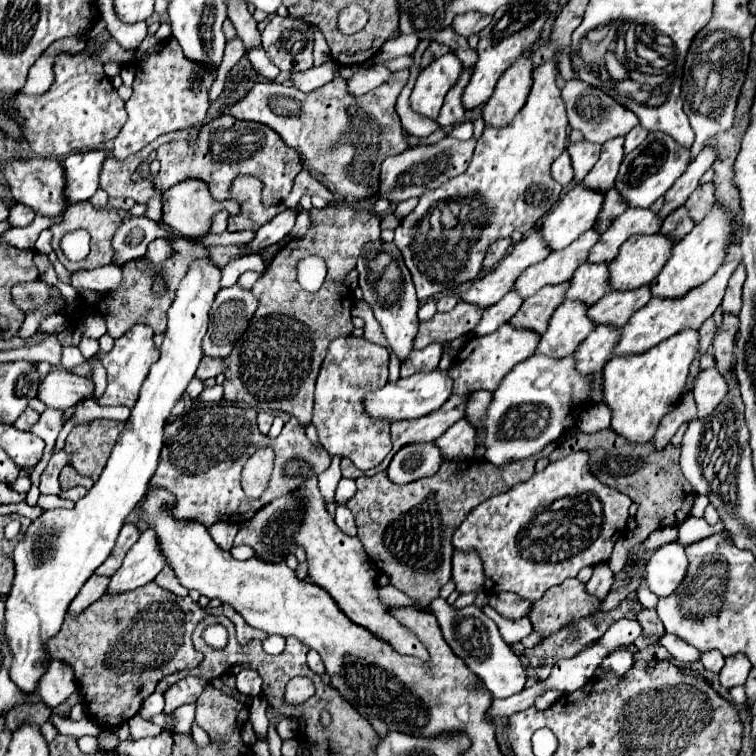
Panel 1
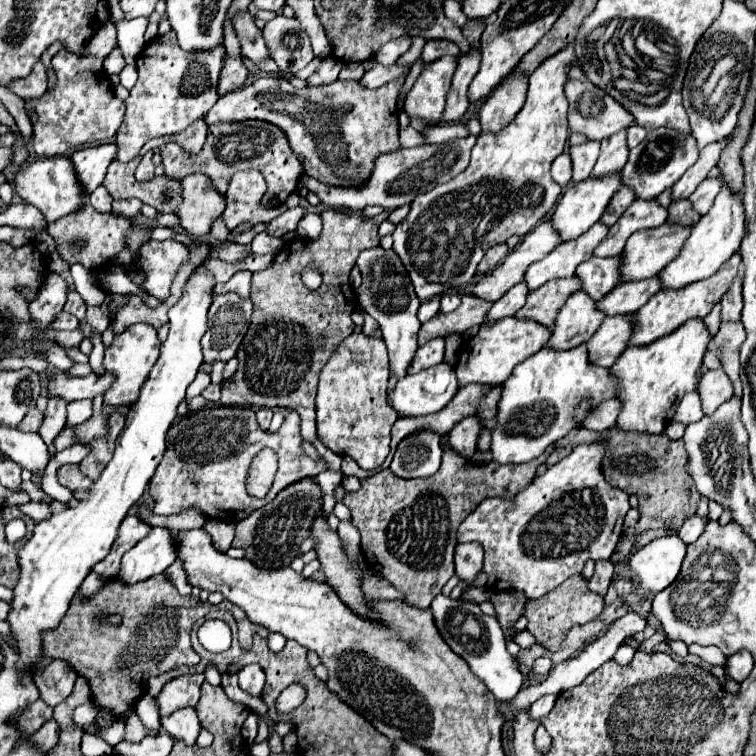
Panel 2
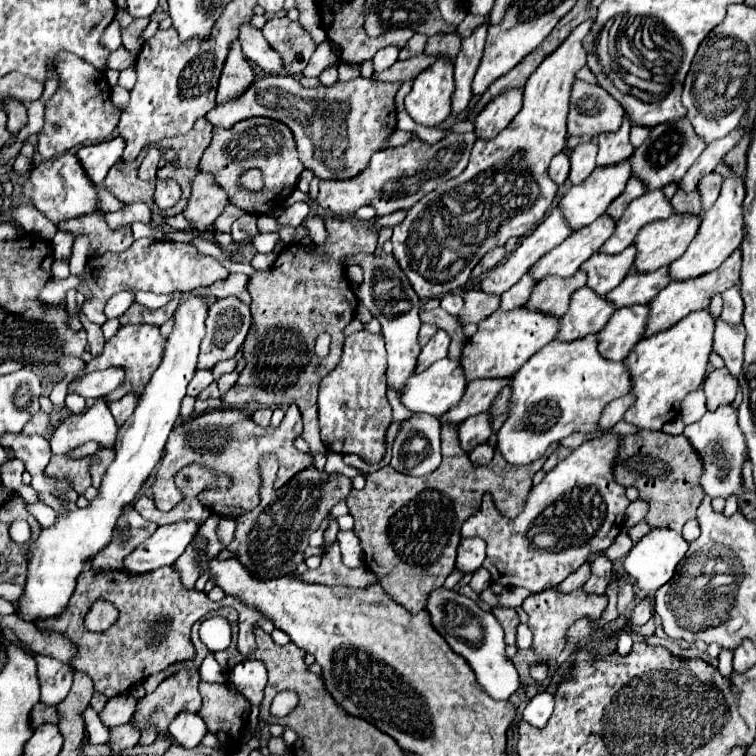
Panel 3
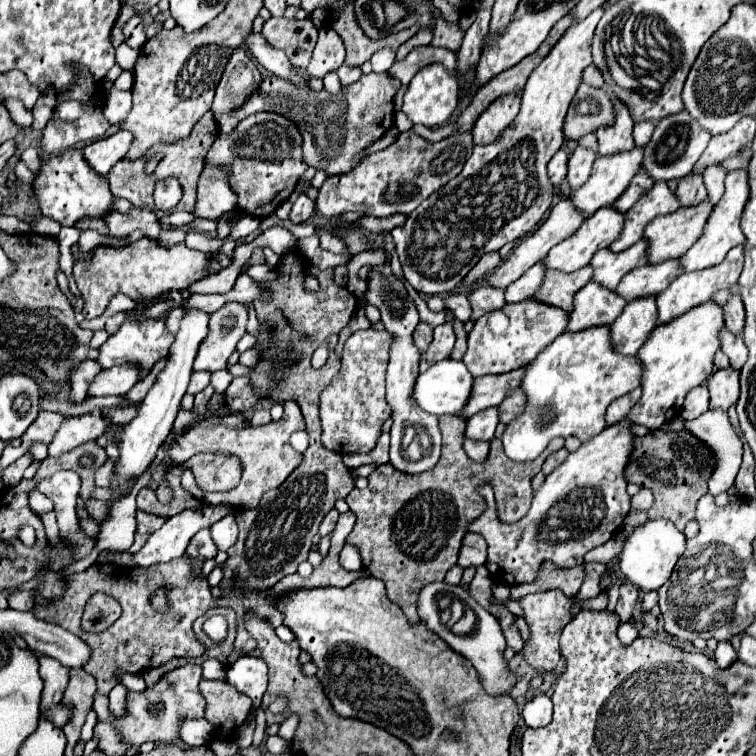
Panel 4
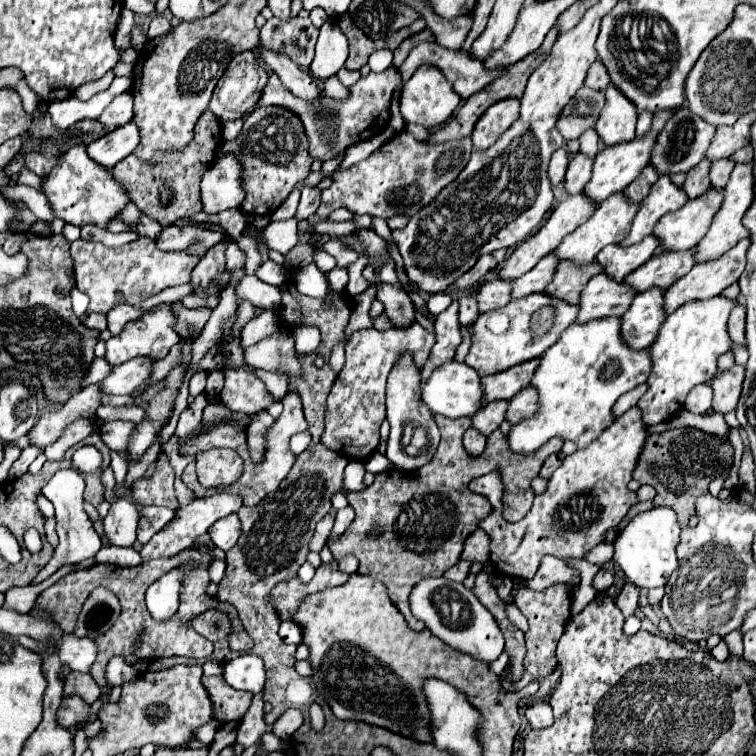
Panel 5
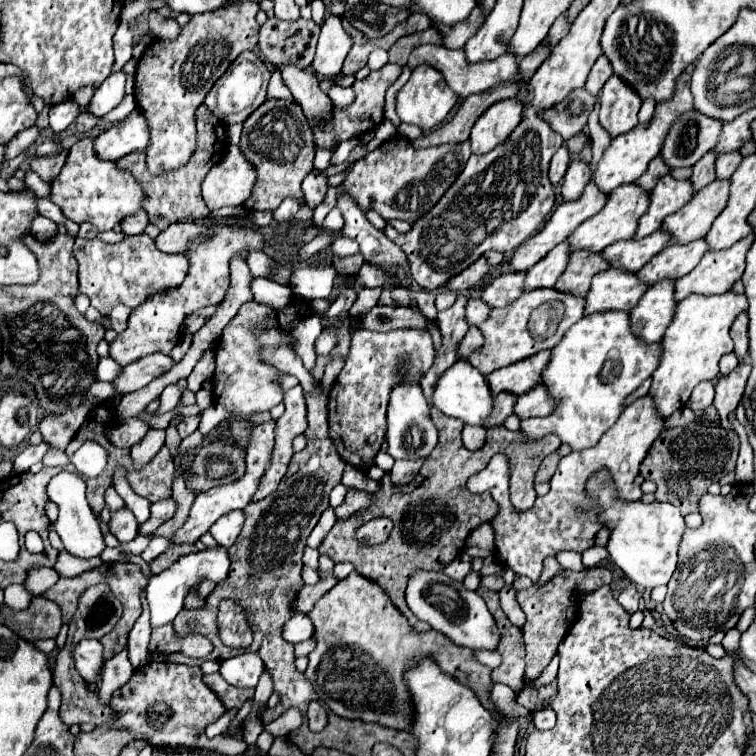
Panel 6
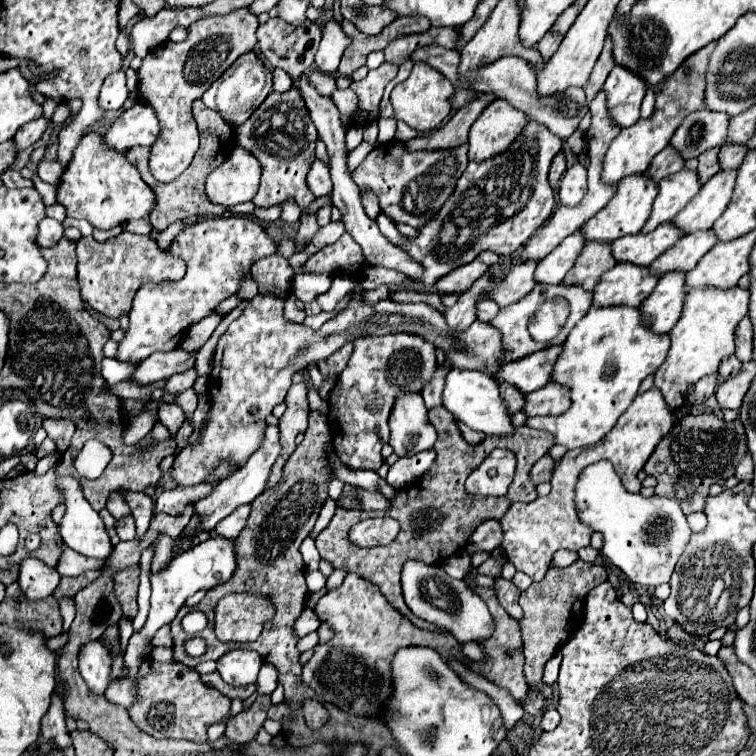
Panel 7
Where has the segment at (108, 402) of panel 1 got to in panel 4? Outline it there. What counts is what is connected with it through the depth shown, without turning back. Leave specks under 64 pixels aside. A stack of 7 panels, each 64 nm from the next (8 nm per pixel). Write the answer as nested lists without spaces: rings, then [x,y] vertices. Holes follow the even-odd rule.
[[[126,320],[116,334],[112,334],[100,348],[100,364],[102,368],[112,368],[116,364],[126,364],[126,362],[138,362],[142,368],[142,374],[146,376],[154,362],[160,358],[168,356],[168,350],[174,342],[174,336],[168,332],[164,320]]]

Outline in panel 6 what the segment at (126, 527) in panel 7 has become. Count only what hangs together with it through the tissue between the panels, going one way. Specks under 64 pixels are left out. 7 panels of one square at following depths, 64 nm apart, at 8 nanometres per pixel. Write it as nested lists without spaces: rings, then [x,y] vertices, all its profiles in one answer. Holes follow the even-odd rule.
[[[122,508],[112,514],[110,520],[110,532],[120,540],[120,542],[130,542],[138,534],[138,524],[134,514],[128,508]]]

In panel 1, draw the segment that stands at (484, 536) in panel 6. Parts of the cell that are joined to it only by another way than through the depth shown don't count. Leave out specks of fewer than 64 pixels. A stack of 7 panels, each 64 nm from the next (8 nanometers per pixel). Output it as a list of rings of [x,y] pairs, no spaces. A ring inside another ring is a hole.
[[[454,552],[452,580],[458,592],[478,592],[484,588],[484,568],[478,552]]]

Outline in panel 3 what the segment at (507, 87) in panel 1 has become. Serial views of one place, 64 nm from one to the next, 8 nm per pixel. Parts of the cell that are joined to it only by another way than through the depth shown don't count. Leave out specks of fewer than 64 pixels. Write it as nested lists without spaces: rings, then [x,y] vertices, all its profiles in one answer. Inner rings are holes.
[[[522,90],[516,92],[502,92],[492,102],[486,104],[486,108],[476,116],[474,122],[474,134],[480,140],[492,140],[502,128],[506,128],[512,118],[522,108]]]

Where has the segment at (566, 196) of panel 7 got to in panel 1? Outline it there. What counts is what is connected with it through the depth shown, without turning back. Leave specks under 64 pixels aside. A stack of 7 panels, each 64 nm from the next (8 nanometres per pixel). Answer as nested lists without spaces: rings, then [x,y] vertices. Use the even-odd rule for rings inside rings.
[[[576,142],[576,144],[568,144],[568,154],[572,158],[572,168],[574,168],[574,180],[580,184],[584,180],[584,176],[592,170],[592,166],[598,162],[600,156],[600,144],[592,144],[592,142]]]

